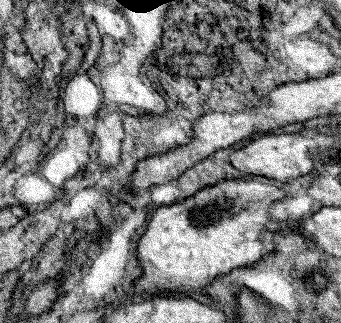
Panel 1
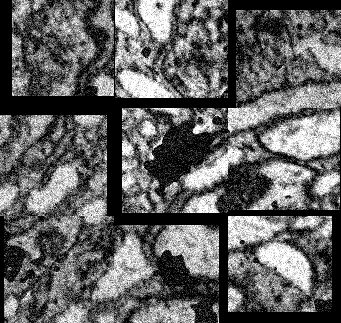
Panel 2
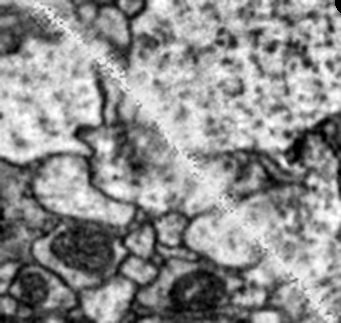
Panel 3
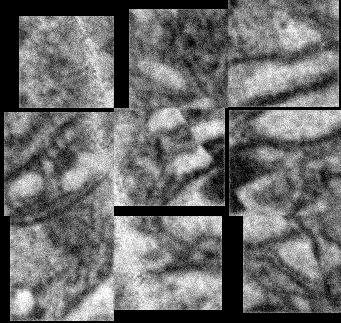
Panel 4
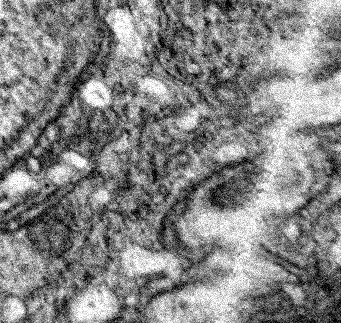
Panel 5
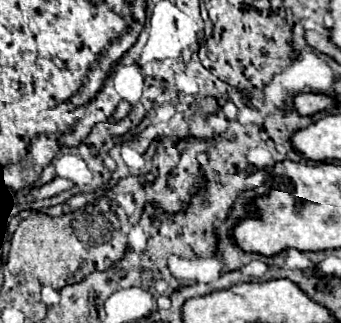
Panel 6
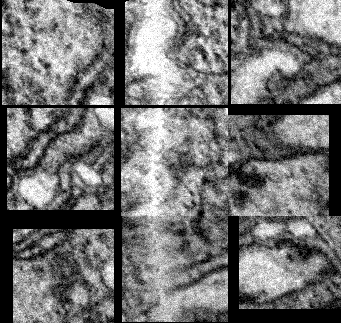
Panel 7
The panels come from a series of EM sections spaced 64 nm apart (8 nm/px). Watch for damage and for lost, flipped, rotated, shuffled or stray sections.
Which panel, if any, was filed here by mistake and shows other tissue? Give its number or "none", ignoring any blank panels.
3

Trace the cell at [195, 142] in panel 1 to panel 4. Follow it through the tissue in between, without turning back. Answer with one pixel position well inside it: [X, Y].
[231, 86]

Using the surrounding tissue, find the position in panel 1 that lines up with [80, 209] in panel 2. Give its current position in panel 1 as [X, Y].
[77, 197]

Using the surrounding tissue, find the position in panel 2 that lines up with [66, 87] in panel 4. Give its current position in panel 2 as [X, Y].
[49, 70]

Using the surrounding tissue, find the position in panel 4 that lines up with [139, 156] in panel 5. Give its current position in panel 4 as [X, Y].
[144, 139]

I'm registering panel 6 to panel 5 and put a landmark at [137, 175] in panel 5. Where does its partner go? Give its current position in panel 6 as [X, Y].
[185, 178]

